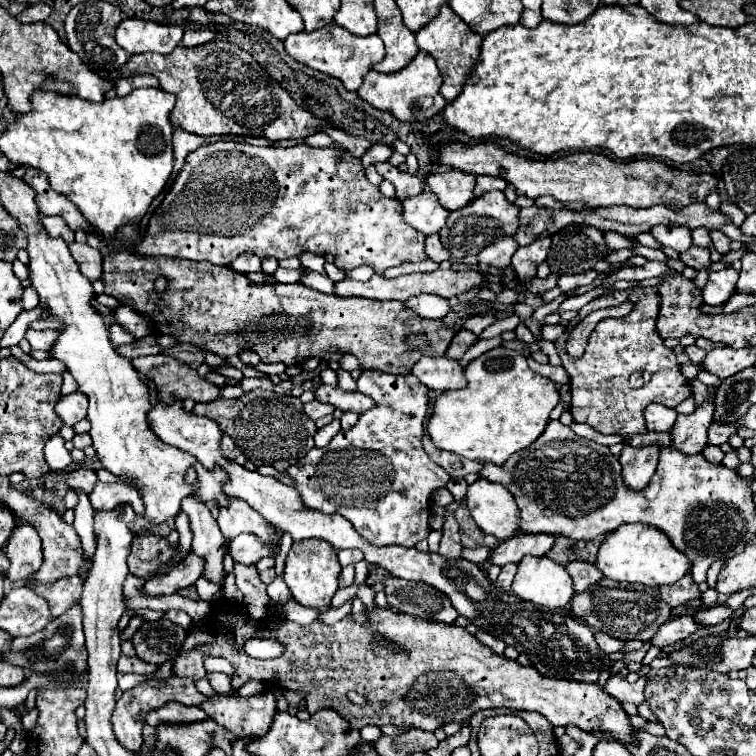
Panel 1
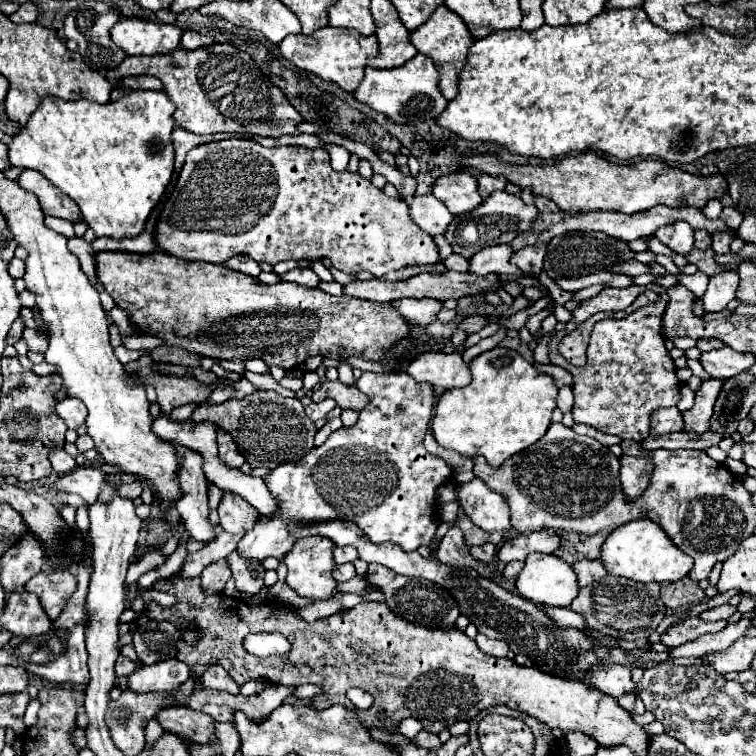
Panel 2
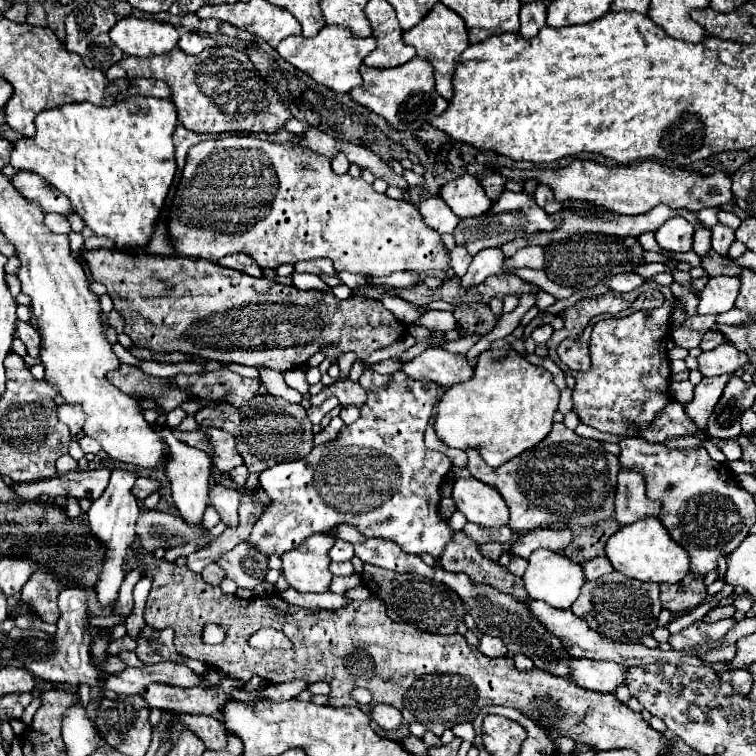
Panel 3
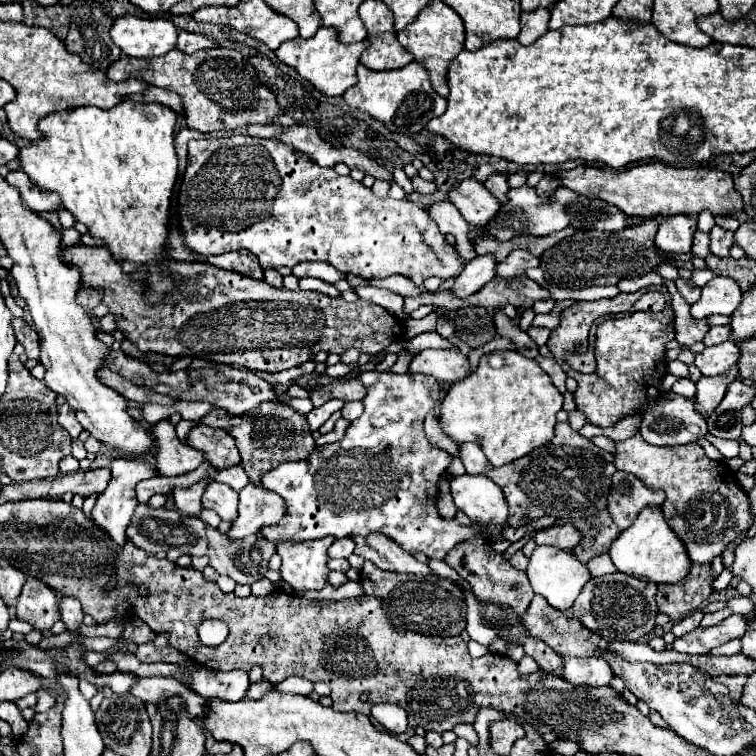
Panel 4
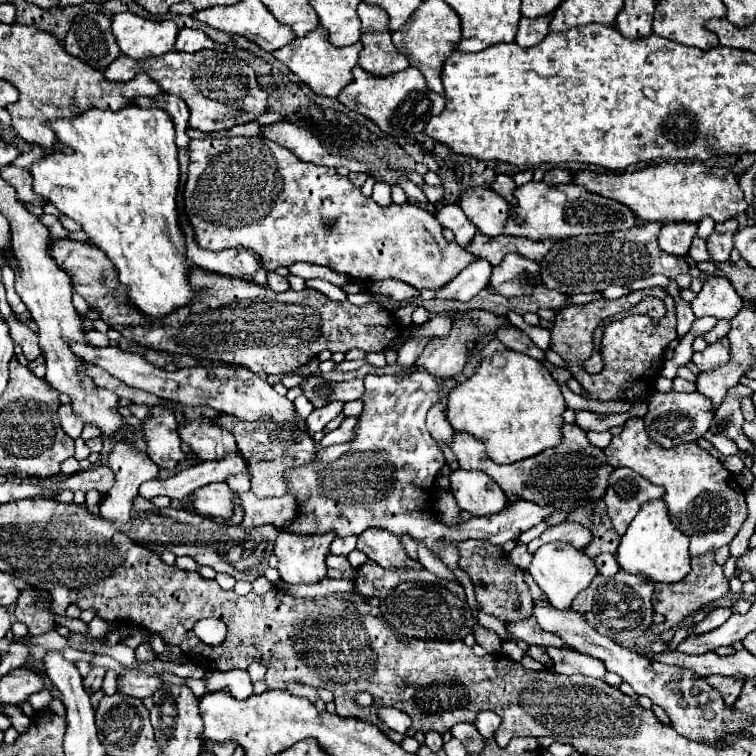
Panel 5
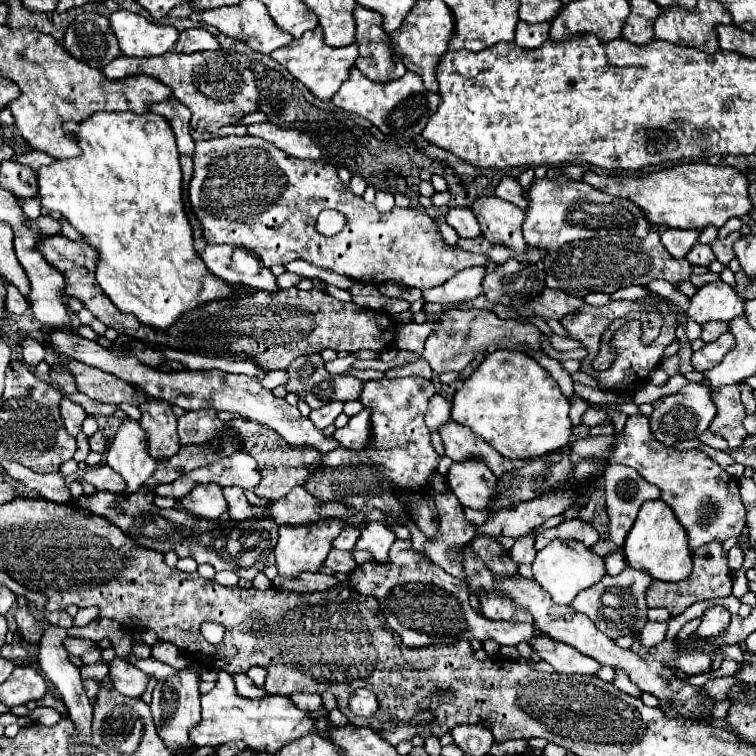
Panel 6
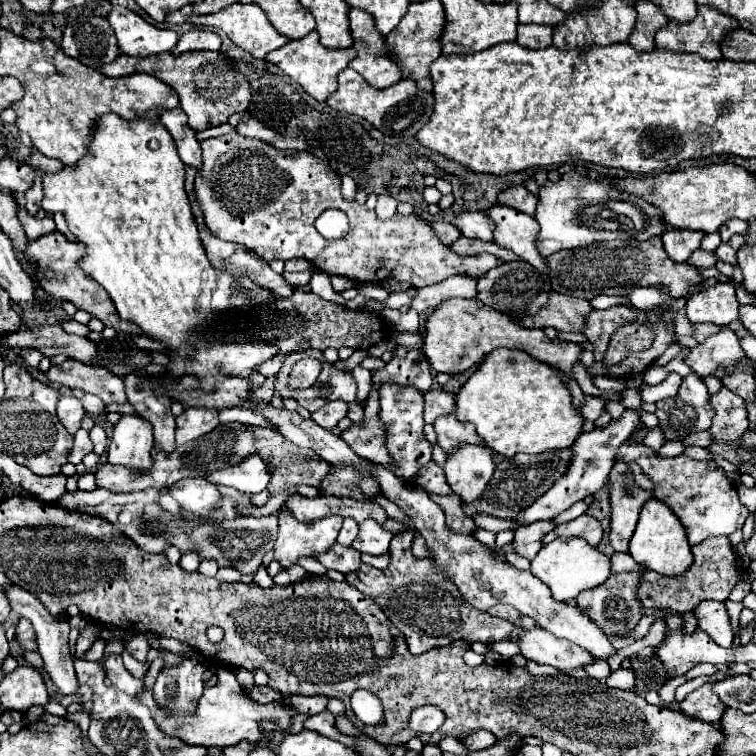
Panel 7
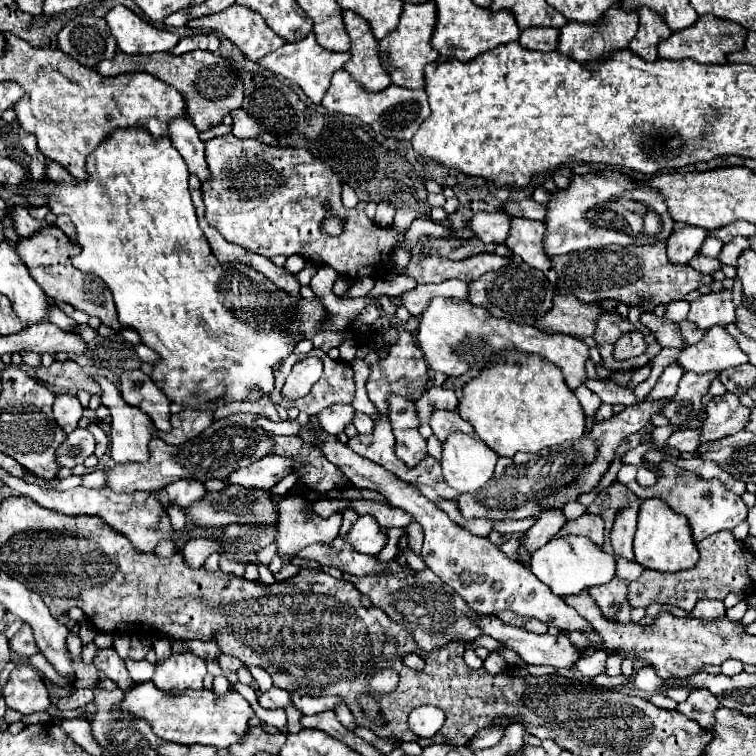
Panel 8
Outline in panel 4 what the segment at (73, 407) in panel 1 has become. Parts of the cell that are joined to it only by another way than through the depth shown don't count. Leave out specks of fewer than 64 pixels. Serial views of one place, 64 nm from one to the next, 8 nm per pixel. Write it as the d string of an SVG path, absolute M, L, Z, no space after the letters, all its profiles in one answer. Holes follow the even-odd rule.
M68 404L58 406L58 422L60 422L60 426L62 426L64 430L68 430L68 434L70 434L72 438L78 438L78 436L80 436L80 432L82 432L80 422L76 420L74 410L72 410Z

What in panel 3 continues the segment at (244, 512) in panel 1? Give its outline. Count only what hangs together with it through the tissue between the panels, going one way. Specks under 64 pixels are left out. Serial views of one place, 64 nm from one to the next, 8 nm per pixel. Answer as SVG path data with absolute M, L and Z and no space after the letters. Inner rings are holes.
M212 484L208 492L208 502L214 506L226 526L236 526L238 524L238 502L240 494L236 490L224 488L220 484Z

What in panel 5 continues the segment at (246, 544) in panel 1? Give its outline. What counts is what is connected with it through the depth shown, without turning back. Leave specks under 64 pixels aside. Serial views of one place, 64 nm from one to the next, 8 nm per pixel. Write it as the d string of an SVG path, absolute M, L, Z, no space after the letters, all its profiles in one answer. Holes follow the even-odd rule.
M412 372L404 376L372 376L364 378L364 412L360 416L360 424L356 426L356 440L340 446L318 448L316 460L310 466L292 470L286 474L288 490L300 498L300 516L296 522L288 526L288 530L296 534L324 534L336 532L338 536L362 534L366 528L380 526L392 534L410 534L414 540L424 540L428 548L436 544L438 538L448 542L464 542L468 538L488 540L492 544L504 544L508 540L518 540L518 536L532 526L538 526L552 514L552 508L540 508L528 500L516 500L506 506L504 512L486 518L470 518L460 526L444 526L432 514L432 496L434 496L434 480L438 470L444 466L444 456L432 436L426 430L426 412L434 402L438 402L440 392L432 374L428 372Z

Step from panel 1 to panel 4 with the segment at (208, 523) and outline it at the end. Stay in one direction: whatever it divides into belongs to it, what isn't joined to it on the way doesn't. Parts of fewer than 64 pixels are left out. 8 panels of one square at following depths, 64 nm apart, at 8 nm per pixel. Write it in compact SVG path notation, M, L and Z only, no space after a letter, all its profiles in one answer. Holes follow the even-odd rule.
M162 418L160 422L152 424L150 432L154 436L154 460L156 460L156 468L158 468L160 476L180 476L180 474L186 474L186 472L198 468L206 460L202 452L190 448L188 444L184 444L176 436L176 430L174 430L174 424L170 422L170 418ZM198 482L190 488L174 490L174 502L176 502L178 512L182 512L186 516L200 516L200 512L202 512L200 498L204 494L204 488L206 488L206 482Z

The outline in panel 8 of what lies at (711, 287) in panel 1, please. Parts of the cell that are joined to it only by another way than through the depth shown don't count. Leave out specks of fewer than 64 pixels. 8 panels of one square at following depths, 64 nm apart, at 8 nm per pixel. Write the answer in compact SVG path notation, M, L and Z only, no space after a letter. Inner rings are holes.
M722 290L720 294L702 294L698 300L690 302L688 322L692 322L700 330L708 330L712 326L726 326L734 322L734 304L732 292Z

